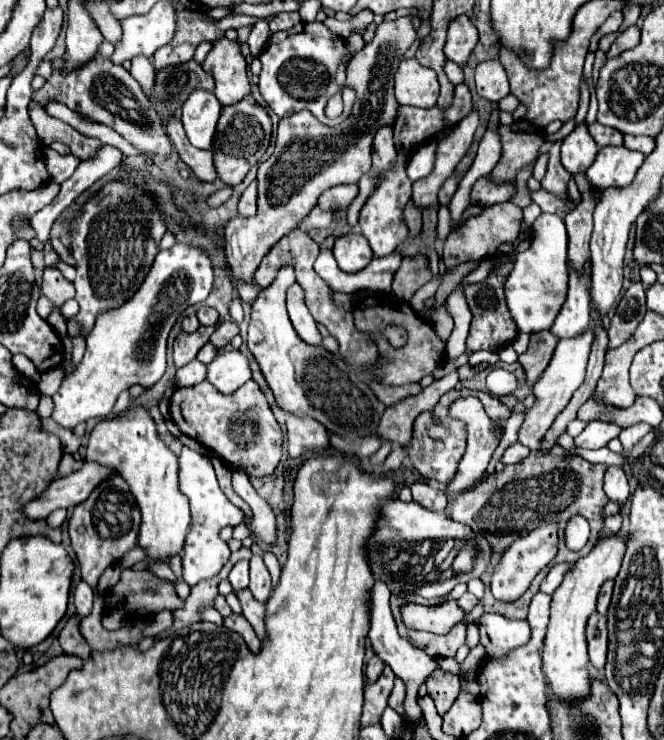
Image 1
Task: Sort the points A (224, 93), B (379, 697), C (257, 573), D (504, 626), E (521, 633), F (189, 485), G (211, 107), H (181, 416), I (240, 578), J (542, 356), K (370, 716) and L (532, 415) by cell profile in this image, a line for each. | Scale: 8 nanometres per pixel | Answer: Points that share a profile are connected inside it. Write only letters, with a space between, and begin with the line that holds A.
A
B K
C
D E
F
G
H
I
J
L

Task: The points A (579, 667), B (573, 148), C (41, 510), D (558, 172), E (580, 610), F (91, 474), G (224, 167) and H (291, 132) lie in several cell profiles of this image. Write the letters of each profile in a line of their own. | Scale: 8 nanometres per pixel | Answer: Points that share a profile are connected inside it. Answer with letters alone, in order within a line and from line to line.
A E
B
C F
D
G
H

